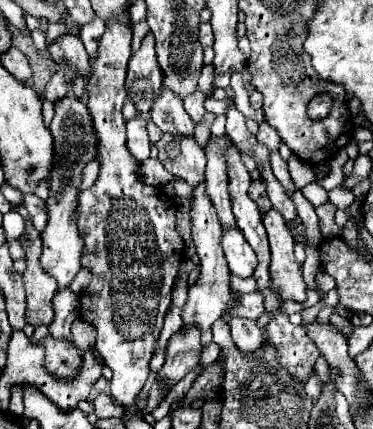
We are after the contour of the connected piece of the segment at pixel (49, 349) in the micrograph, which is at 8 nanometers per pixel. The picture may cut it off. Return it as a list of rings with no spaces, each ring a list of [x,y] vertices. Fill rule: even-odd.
[[[47,334],[37,346],[45,348],[45,368],[59,380],[71,380],[81,372],[83,352],[71,340],[57,340]]]

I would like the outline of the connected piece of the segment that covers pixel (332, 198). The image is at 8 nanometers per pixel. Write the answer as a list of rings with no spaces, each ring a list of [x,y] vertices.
[[[339,186],[339,188],[335,188],[335,190],[329,192],[329,202],[333,202],[333,204],[339,206],[339,208],[343,208],[345,212],[347,212],[347,208],[351,206],[353,200],[355,200],[355,196],[353,196],[347,188],[343,188],[343,186]]]

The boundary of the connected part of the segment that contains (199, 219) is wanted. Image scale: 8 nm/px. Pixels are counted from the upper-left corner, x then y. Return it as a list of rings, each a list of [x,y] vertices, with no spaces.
[[[205,182],[193,186],[193,198],[191,198],[191,236],[193,236],[193,244],[197,246],[197,254],[201,258],[201,274],[199,280],[195,282],[197,290],[191,288],[189,290],[189,298],[183,306],[183,324],[199,324],[201,328],[201,336],[203,336],[203,346],[207,346],[211,342],[211,326],[217,318],[223,316],[223,312],[227,310],[229,302],[231,302],[231,288],[229,288],[229,268],[223,256],[223,250],[219,248],[219,236],[221,236],[221,224],[219,224],[219,216],[215,212],[215,206],[209,198],[209,194],[205,194]]]

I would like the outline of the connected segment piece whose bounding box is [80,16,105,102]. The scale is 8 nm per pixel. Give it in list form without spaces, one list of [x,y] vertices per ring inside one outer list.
[[[95,16],[95,20],[91,22],[91,24],[86,24],[80,30],[80,38],[82,42],[84,42],[85,49],[87,54],[89,55],[89,64],[91,64],[91,70],[89,70],[89,74],[87,76],[83,76],[83,82],[85,82],[85,92],[83,92],[83,100],[87,102],[87,98],[89,98],[89,92],[87,92],[87,88],[89,88],[89,80],[91,80],[91,74],[93,74],[93,64],[95,64],[95,60],[97,60],[97,56],[99,56],[99,38],[105,32],[105,24],[103,24],[103,20],[99,20],[97,16]]]

